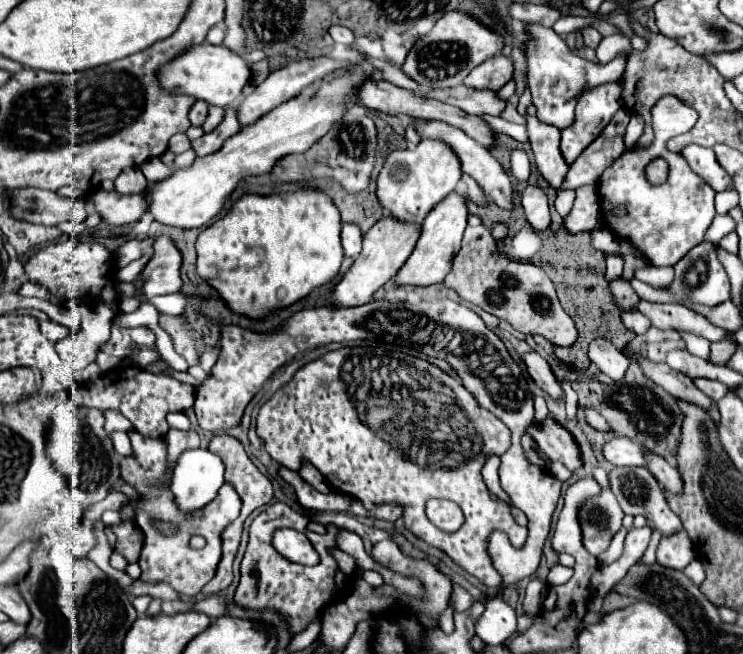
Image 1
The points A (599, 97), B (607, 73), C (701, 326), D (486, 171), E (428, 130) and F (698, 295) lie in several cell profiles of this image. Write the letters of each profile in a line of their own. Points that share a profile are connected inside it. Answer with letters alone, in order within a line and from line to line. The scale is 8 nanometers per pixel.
A
B
C
D E
F

